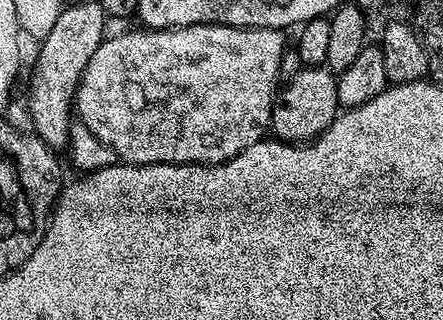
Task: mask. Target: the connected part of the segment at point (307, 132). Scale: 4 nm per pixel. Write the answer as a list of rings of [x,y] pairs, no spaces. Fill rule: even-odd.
[[[303,67],[279,90],[278,100],[272,106],[271,132],[285,143],[311,143],[332,126],[332,120],[338,116],[341,108],[338,103],[337,74],[327,67]]]

